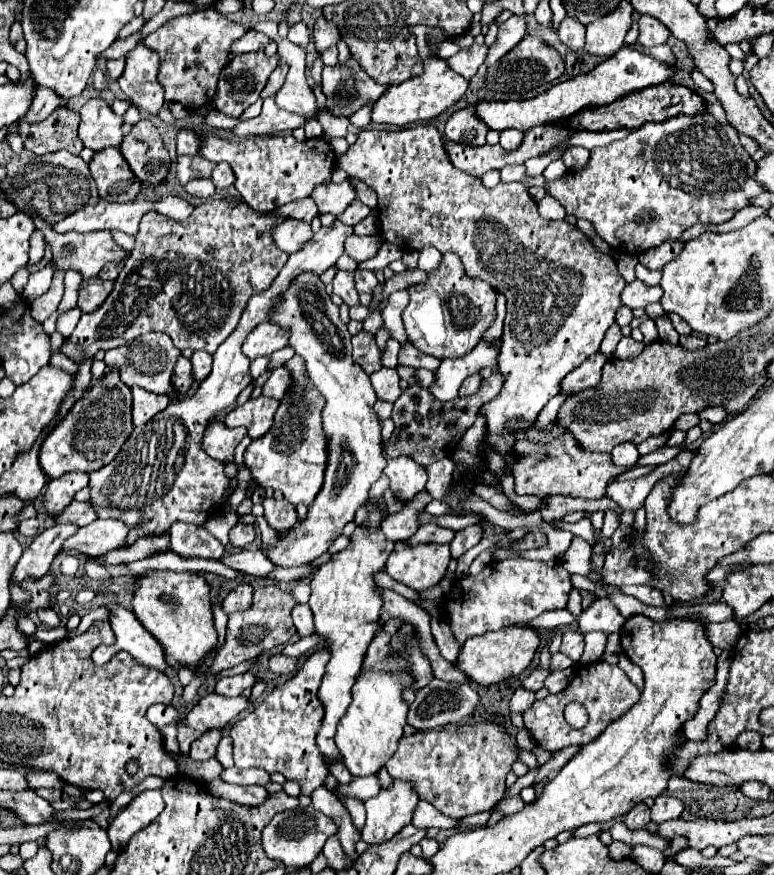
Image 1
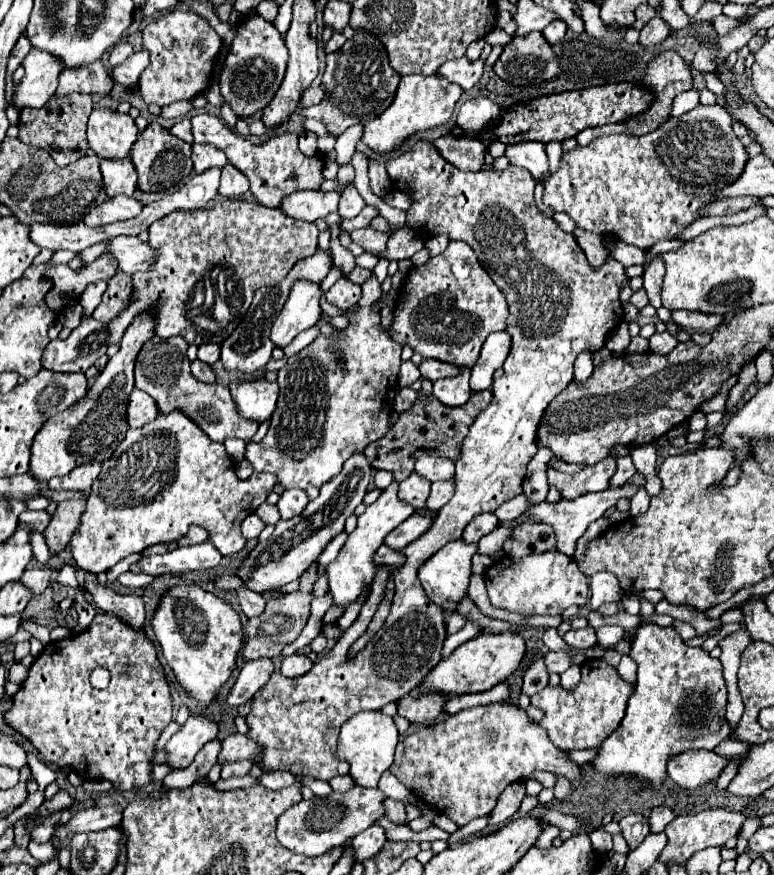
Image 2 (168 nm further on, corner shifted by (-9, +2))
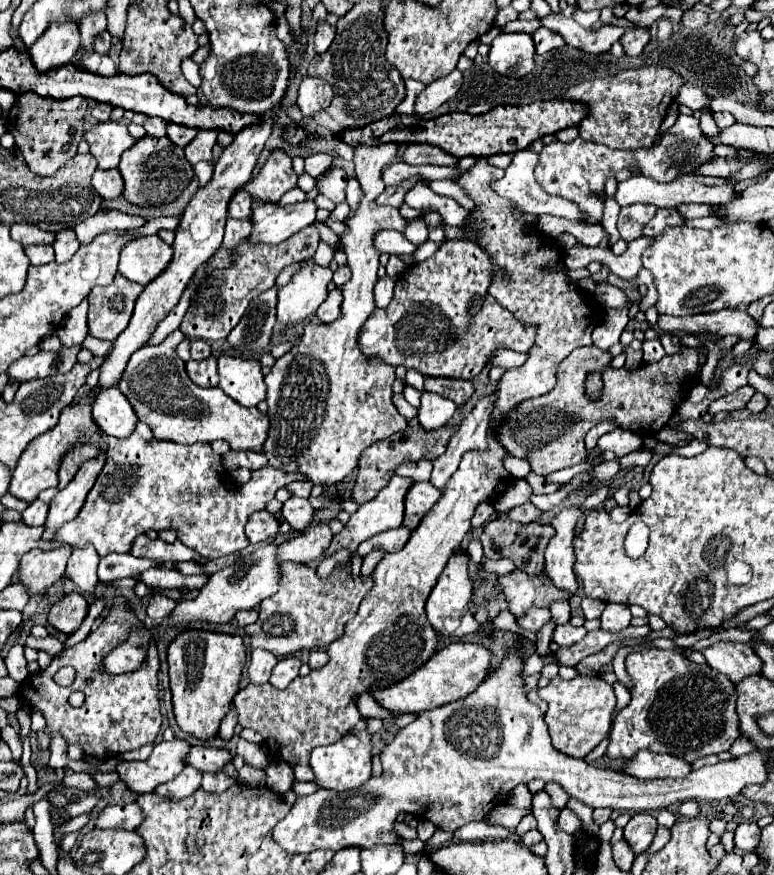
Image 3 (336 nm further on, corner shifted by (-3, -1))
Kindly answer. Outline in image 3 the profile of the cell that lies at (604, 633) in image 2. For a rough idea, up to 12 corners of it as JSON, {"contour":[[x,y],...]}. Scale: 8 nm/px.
{"contour":[[606,605],[602,629],[612,633],[630,625],[628,607]]}

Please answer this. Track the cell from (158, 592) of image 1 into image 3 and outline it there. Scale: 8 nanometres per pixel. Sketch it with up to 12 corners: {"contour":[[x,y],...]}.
{"contour":[[242,637],[168,647],[178,727],[216,737],[246,665]]}

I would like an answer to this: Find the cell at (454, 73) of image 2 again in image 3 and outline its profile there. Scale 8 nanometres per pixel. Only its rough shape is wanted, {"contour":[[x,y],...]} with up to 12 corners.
{"contour":[[454,69],[416,97],[416,115],[426,115],[452,99],[462,85]]}

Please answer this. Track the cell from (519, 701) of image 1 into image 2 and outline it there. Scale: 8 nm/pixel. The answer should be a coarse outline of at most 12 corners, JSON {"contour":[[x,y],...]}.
{"contour":[[544,658],[524,672],[522,692],[534,696],[548,684]]}

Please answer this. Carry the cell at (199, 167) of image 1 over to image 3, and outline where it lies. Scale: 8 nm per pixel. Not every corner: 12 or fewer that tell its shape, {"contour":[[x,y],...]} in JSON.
{"contour":[[198,131],[184,147],[186,159],[212,161],[218,131]]}

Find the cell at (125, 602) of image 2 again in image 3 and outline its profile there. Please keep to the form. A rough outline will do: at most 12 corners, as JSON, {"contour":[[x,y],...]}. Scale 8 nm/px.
{"contour":[[92,545],[72,547],[66,573],[82,591],[98,585]]}

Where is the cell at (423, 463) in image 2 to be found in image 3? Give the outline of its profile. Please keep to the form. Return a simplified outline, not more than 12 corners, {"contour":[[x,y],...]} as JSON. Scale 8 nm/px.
{"contour":[[428,459],[400,463],[400,477],[428,481],[432,463]]}

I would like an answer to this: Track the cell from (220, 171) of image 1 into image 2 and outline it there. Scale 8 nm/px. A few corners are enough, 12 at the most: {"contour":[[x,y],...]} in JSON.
{"contour":[[232,164],[222,166],[220,194],[238,198],[248,192],[246,176]]}

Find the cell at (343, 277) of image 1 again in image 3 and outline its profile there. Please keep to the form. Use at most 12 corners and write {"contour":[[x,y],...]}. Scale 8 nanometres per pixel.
{"contour":[[340,289],[330,291],[316,309],[322,323],[332,323],[342,315]]}

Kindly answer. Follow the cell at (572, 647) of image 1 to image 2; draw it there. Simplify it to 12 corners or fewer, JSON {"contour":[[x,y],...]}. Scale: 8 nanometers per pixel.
{"contour":[[594,628],[570,630],[564,636],[572,648],[588,650],[596,644]]}

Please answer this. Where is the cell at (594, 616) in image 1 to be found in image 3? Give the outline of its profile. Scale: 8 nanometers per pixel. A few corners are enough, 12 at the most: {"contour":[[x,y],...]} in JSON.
{"contour":[[582,599],[586,619],[600,619],[606,605],[594,599]]}

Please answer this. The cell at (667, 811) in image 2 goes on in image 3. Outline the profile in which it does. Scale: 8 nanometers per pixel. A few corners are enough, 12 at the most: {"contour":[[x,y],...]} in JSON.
{"contour":[[650,813],[634,815],[624,827],[624,841],[634,855],[648,851],[656,835]]}

